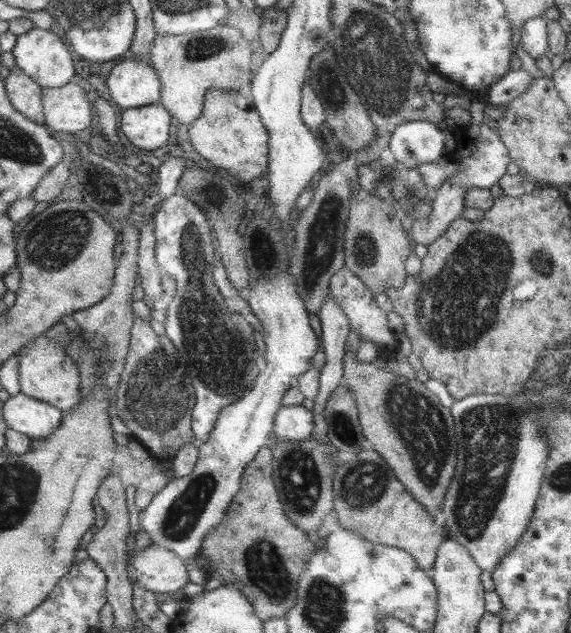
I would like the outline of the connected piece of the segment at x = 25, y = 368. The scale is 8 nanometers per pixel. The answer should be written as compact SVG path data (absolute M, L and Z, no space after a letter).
M43 335L31 341L17 356L21 357L22 391L26 395L55 405L65 413L83 403L82 371L79 362L67 352L67 347Z

